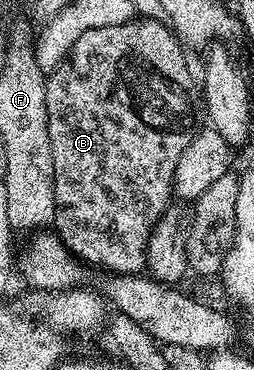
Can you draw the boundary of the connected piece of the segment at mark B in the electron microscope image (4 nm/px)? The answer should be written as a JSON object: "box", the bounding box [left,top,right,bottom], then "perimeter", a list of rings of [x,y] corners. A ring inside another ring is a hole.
{"box":[45,17,192,275],"perimeter":[[[140,17],[138,20],[113,27],[93,28],[77,36],[67,57],[55,70],[46,75],[45,81],[47,83],[45,88],[47,132],[49,148],[53,152],[53,180],[55,181],[54,229],[65,249],[78,258],[80,263],[91,268],[100,266],[103,270],[111,270],[112,275],[138,275],[146,267],[146,246],[151,231],[158,224],[159,218],[168,213],[167,201],[172,201],[173,198],[173,187],[168,171],[165,172],[163,169],[167,165],[168,169],[178,159],[179,151],[185,145],[185,139],[192,133],[190,94],[192,91],[189,89],[189,77],[185,68],[185,48],[166,22],[158,22],[151,18]]]}

